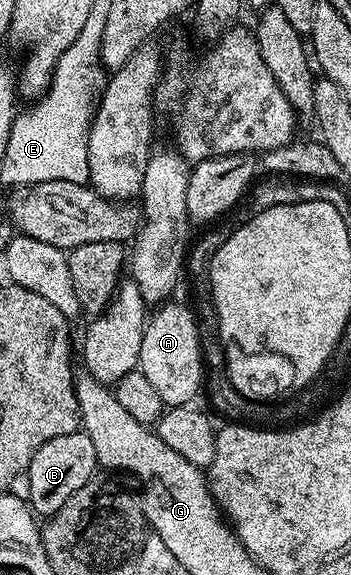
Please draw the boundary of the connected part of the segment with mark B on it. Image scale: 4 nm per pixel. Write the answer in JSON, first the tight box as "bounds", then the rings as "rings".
{"bounds":[27,430,98,518],"rings":[[[82,430],[62,434],[58,438],[50,438],[34,454],[28,464],[28,477],[30,478],[30,494],[27,503],[37,517],[47,518],[53,516],[62,506],[66,506],[66,498],[74,494],[74,490],[82,490],[86,482],[97,475],[98,465],[94,454],[94,442]]]}

